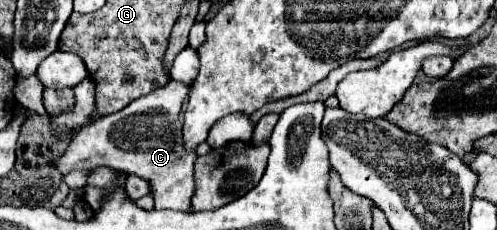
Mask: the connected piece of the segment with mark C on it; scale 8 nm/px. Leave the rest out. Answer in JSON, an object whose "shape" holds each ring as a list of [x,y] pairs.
{"shape":[[[170,80],[160,90],[154,90],[150,94],[130,102],[130,106],[126,106],[124,110],[118,112],[118,118],[102,116],[100,120],[90,122],[86,128],[80,130],[80,134],[76,134],[72,138],[66,152],[60,158],[56,158],[52,162],[52,166],[56,166],[62,176],[66,176],[72,170],[92,170],[92,168],[98,168],[98,166],[106,166],[106,168],[114,168],[114,170],[124,172],[124,174],[140,176],[150,184],[150,192],[154,196],[154,208],[156,210],[188,212],[194,190],[196,190],[196,186],[192,182],[192,168],[194,168],[194,162],[196,162],[196,152],[188,152],[184,148],[182,122],[178,120],[178,114],[182,110],[182,102],[188,96],[188,92],[190,92],[188,84]]]}

